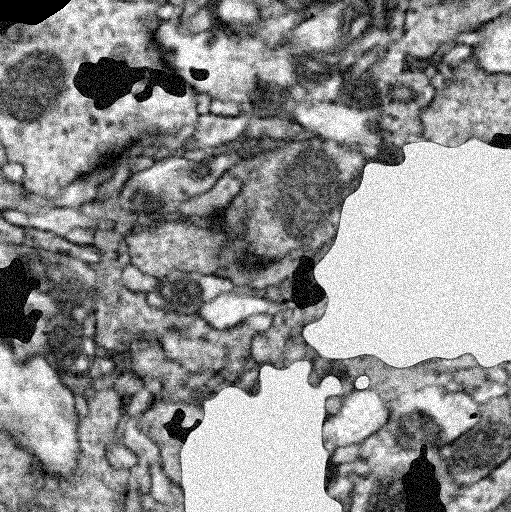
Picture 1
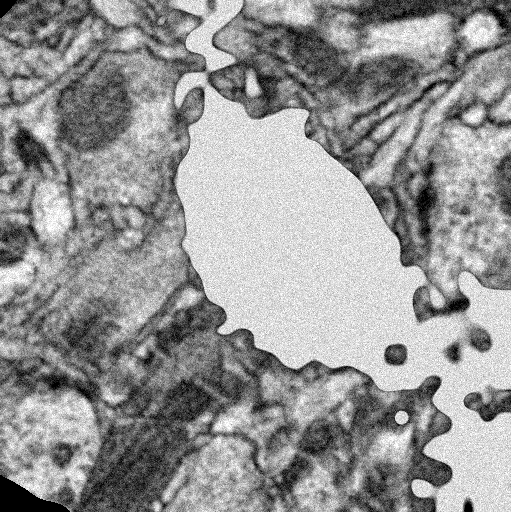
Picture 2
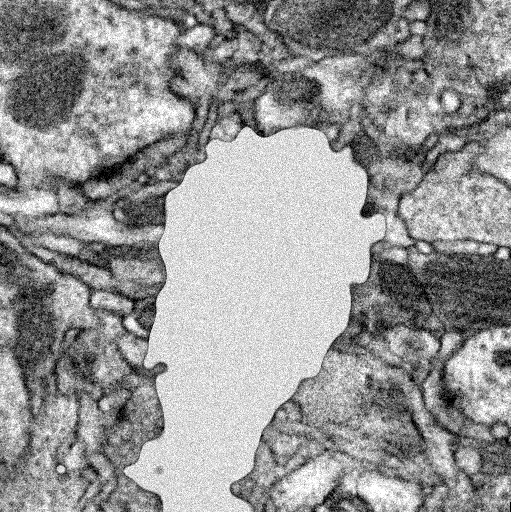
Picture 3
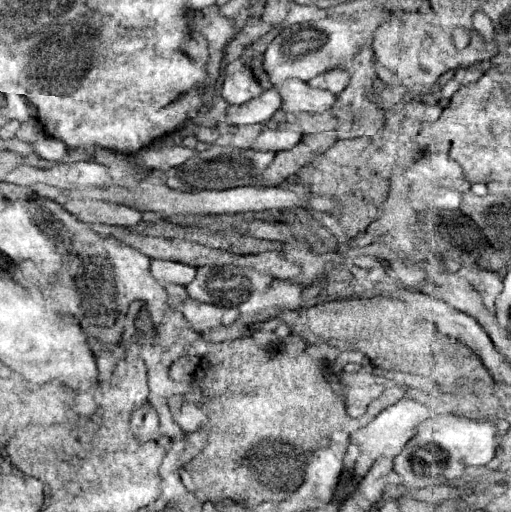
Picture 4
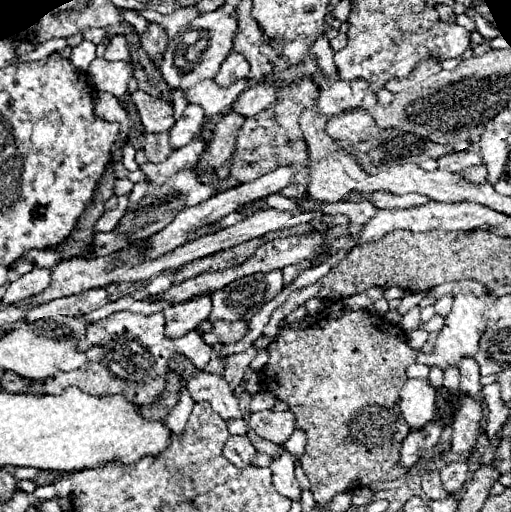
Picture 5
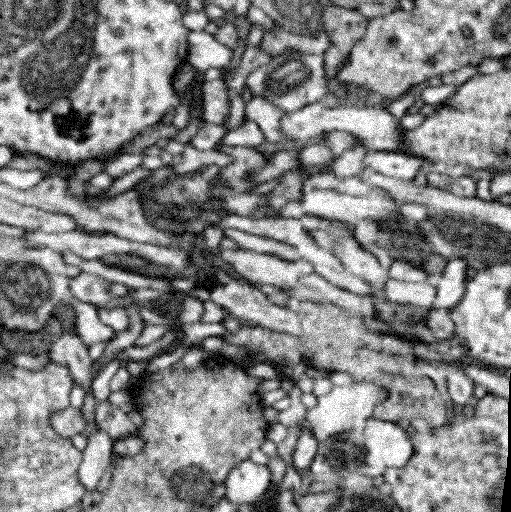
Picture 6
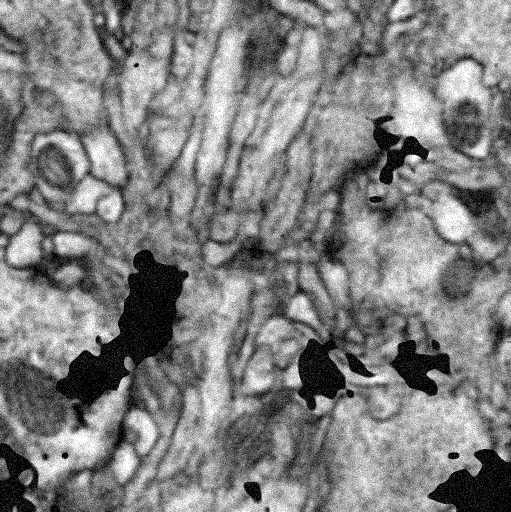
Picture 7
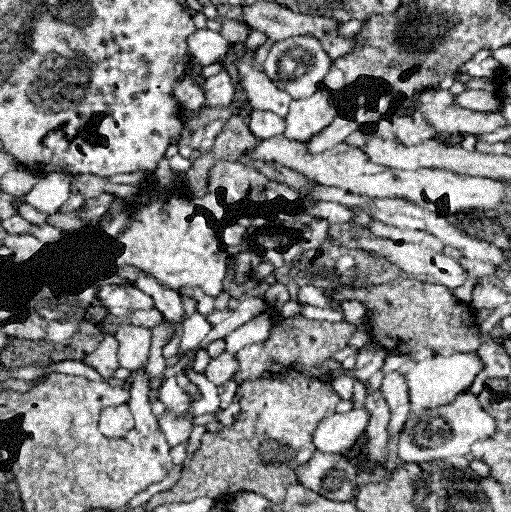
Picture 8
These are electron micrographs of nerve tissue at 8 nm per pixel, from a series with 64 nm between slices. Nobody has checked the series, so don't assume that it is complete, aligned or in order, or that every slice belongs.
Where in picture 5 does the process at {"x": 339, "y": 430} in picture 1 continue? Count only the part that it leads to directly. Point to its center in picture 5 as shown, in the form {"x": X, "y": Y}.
{"x": 459, "y": 339}

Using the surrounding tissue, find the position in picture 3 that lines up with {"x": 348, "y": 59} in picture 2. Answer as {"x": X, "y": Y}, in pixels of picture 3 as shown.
{"x": 20, "y": 312}

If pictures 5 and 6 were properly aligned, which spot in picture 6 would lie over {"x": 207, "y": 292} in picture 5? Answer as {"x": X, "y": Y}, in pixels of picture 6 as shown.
{"x": 131, "y": 280}

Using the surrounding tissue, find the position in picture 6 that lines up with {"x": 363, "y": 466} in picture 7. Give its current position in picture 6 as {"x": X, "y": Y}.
{"x": 0, "y": 395}

